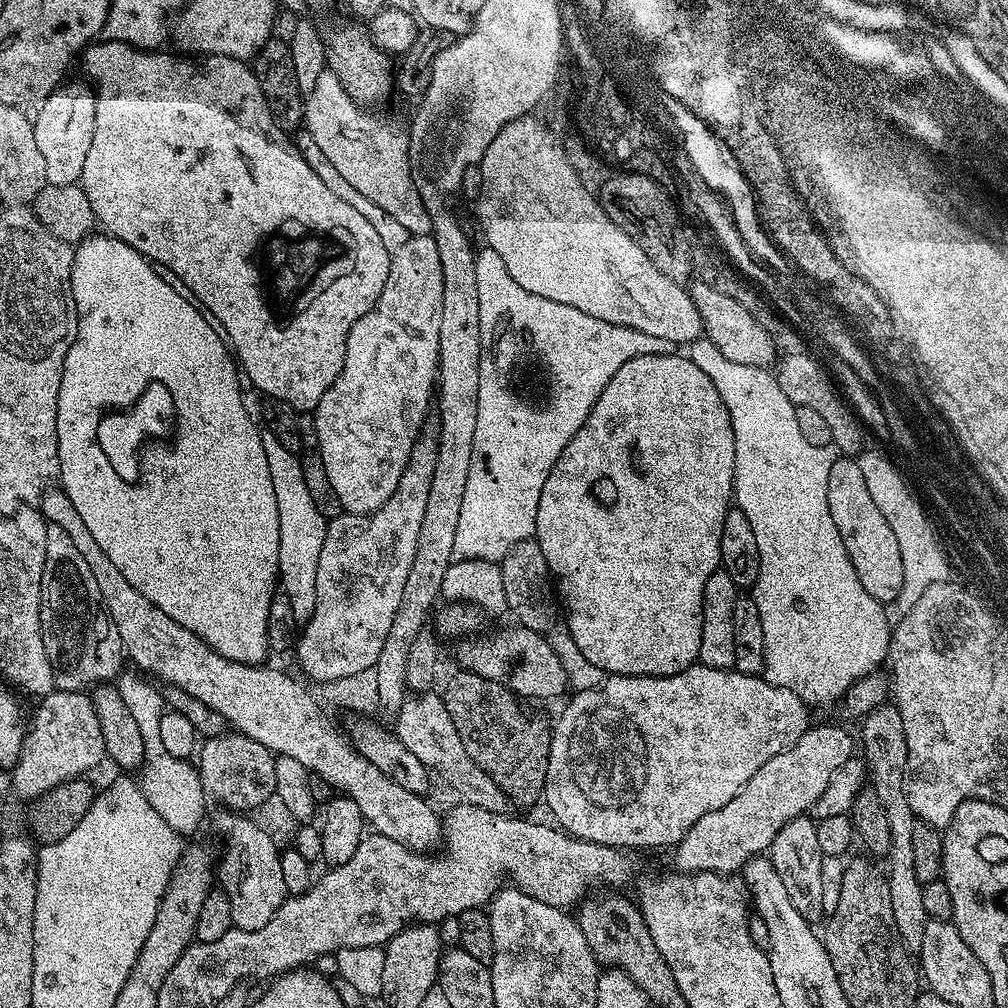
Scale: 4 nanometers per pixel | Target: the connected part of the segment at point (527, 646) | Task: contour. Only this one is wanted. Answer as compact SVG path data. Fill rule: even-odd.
M511 626L496 632L493 636L477 634L464 638L455 645L456 660L461 669L474 674L482 674L482 678L490 678L490 682L498 682L508 689L509 693L521 698L533 696L536 700L552 700L570 685L566 670L562 670L562 662L558 662L558 654L548 642L543 632L535 632L529 628Z

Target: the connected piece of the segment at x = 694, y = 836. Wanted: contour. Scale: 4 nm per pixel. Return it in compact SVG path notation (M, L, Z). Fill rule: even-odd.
M836 724L809 727L793 748L774 754L726 806L702 814L702 818L690 826L688 833L675 845L675 871L739 873L745 862L767 853L774 838L778 838L778 830L782 830L786 822L805 815L812 804L818 802L822 790L826 790L834 770L838 770L842 762L853 759L852 744L854 748L853 733L851 736Z

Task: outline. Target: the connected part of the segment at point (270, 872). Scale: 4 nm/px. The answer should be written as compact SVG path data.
M220 810L212 824L224 835L224 853L218 856L218 884L230 898L232 923L242 930L258 930L274 918L289 891L286 878L282 878L281 849L276 848L275 838L247 818L239 811Z

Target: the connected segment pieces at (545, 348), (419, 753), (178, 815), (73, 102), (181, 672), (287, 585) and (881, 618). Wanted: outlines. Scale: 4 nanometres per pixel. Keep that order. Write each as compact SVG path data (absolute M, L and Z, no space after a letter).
M485 247L483 251L476 252L478 322L482 330L482 358L478 366L478 422L474 426L474 454L470 458L470 474L466 477L466 494L462 494L462 511L458 517L458 531L454 537L453 561L486 559L499 562L515 544L533 539L536 535L538 498L542 498L542 486L546 486L546 478L550 478L550 470L554 470L554 462L558 462L570 438L574 438L574 434L582 430L582 422L586 422L594 402L598 402L602 390L606 390L606 382L614 378L618 366L630 362L630 358L638 358L646 354L670 356L674 352L674 345L662 338L654 338L654 334L642 334L642 330L602 322L602 318L582 314L582 310L574 310L574 306L566 306L562 302L550 302L550 298L542 298L538 294L530 294L530 290L522 290L522 286L518 286L518 282L510 278L510 270L506 270L506 262L502 262L499 254L489 247Z
M416 696L401 705L396 718L395 736L410 750L410 754L416 755L418 762L428 767L429 773L441 776L465 804L473 804L482 810L490 810L494 814L509 815L514 805L504 791L466 754L466 746L462 746L462 738L458 738L458 730L454 730L453 719L446 710L443 697L428 698L430 696Z
M121 671L115 685L118 694L122 694L122 702L126 702L134 722L138 722L142 738L145 739L145 758L138 772L140 789L146 794L150 806L154 806L154 810L158 810L158 814L162 814L162 818L170 822L175 832L187 834L199 826L200 819L204 816L206 795L197 765L182 758L174 758L174 754L170 754L166 746L162 746L162 718L166 711L165 693L160 688L154 688L150 684L152 682L139 671L128 671Z
M61 83L45 100L39 101L32 120L34 139L38 141L38 151L46 162L46 178L49 184L58 186L79 181L82 166L86 166L86 153L94 139L95 91L87 83L68 83Z
M45 488L38 501L39 508L48 524L62 526L62 530L70 534L82 558L86 558L86 566L90 566L90 574L94 574L94 582L98 582L114 636L122 642L127 659L131 663L133 660L141 673L152 678L157 676L165 680L165 685L184 690L204 702L224 717L237 733L261 743L276 756L302 762L313 777L321 776L330 787L337 788L337 793L358 802L358 810L362 810L365 821L371 827L373 824L379 835L394 838L425 854L441 847L442 820L438 812L436 816L424 796L398 786L394 778L382 774L374 762L352 747L352 741L343 731L336 732L335 726L328 721L329 713L319 709L310 698L307 683L299 684L294 677L264 664L234 662L213 652L209 644L190 634L186 626L178 626L170 614L162 614L162 610L158 610L150 598L142 598L142 594L122 578L122 570L102 554L102 546L94 542L90 530L86 530L86 522L82 522L78 510L74 510L74 502L70 502L63 488Z
M267 430L260 432L260 441L266 454L266 466L270 466L274 499L278 502L278 584L286 598L290 598L294 618L297 622L303 622L314 614L318 557L322 554L322 542L326 542L328 521L318 514L318 506L314 506L314 497L306 486L306 469L301 457L286 450L286 446L282 446L282 442L278 442L278 438L274 438L274 434Z
M706 338L687 345L686 355L714 382L714 390L722 394L734 426L734 504L746 514L758 541L758 582L750 589L750 595L758 606L766 642L762 675L772 684L798 694L809 706L843 701L859 680L873 675L879 669L876 667L887 661L892 628L879 602L866 594L866 586L862 586L854 562L846 554L842 534L838 534L838 526L830 518L830 466L834 466L838 452L832 446L810 446L802 438L795 418L796 406L782 394L769 369L730 362Z

